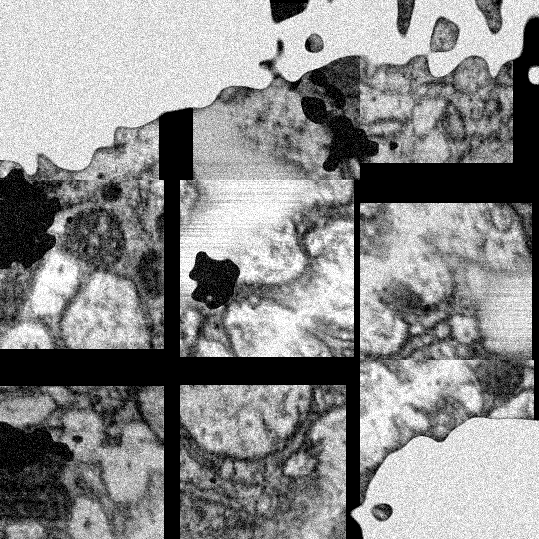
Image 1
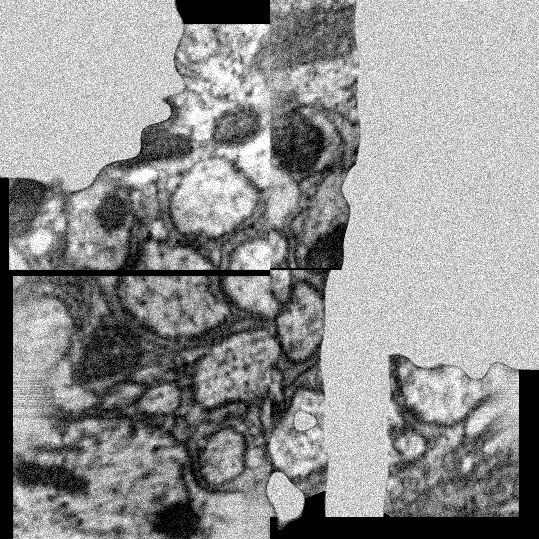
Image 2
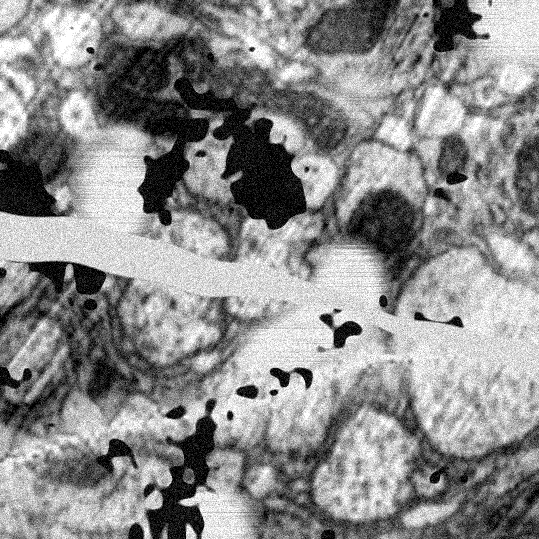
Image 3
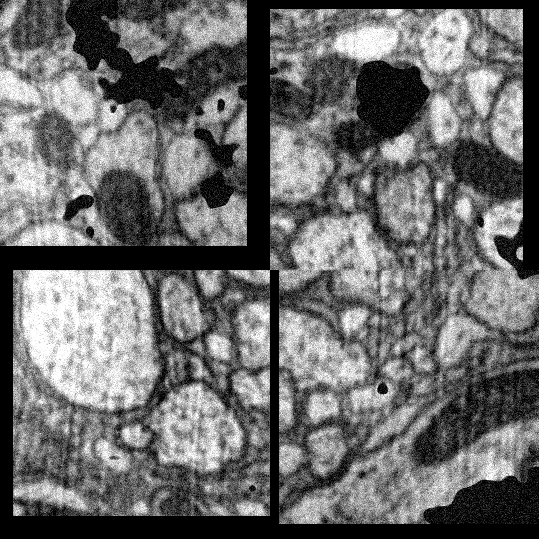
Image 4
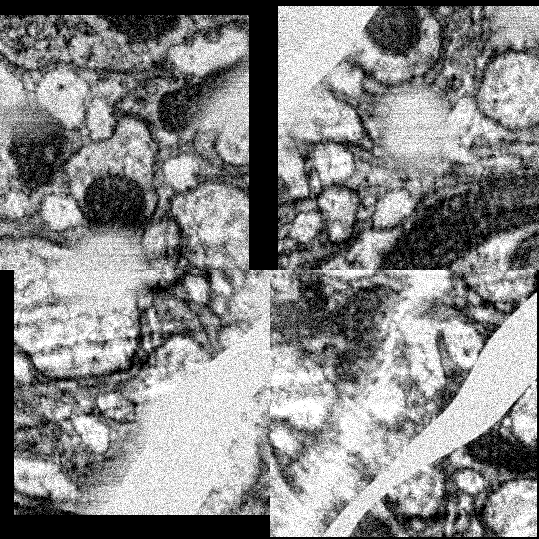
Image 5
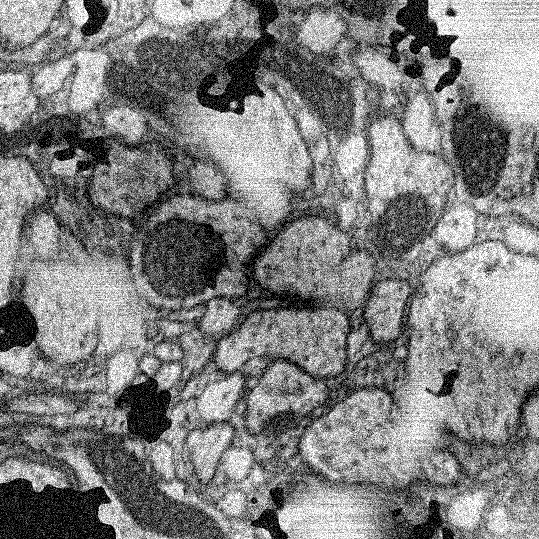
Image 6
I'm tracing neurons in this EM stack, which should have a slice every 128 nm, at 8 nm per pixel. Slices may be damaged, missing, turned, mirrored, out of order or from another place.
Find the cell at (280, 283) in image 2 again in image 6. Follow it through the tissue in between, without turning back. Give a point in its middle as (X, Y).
(358, 271)

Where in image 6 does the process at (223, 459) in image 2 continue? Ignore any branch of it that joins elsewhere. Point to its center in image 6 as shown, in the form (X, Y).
(207, 447)

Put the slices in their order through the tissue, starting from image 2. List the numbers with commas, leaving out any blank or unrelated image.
2, 1, 3, 4, 5, 6

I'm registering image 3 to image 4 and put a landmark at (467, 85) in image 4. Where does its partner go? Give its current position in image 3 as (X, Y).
(47, 74)

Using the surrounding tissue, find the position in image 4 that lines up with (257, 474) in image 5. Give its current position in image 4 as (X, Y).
(238, 448)

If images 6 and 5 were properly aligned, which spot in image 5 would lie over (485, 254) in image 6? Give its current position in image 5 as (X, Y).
(18, 245)

